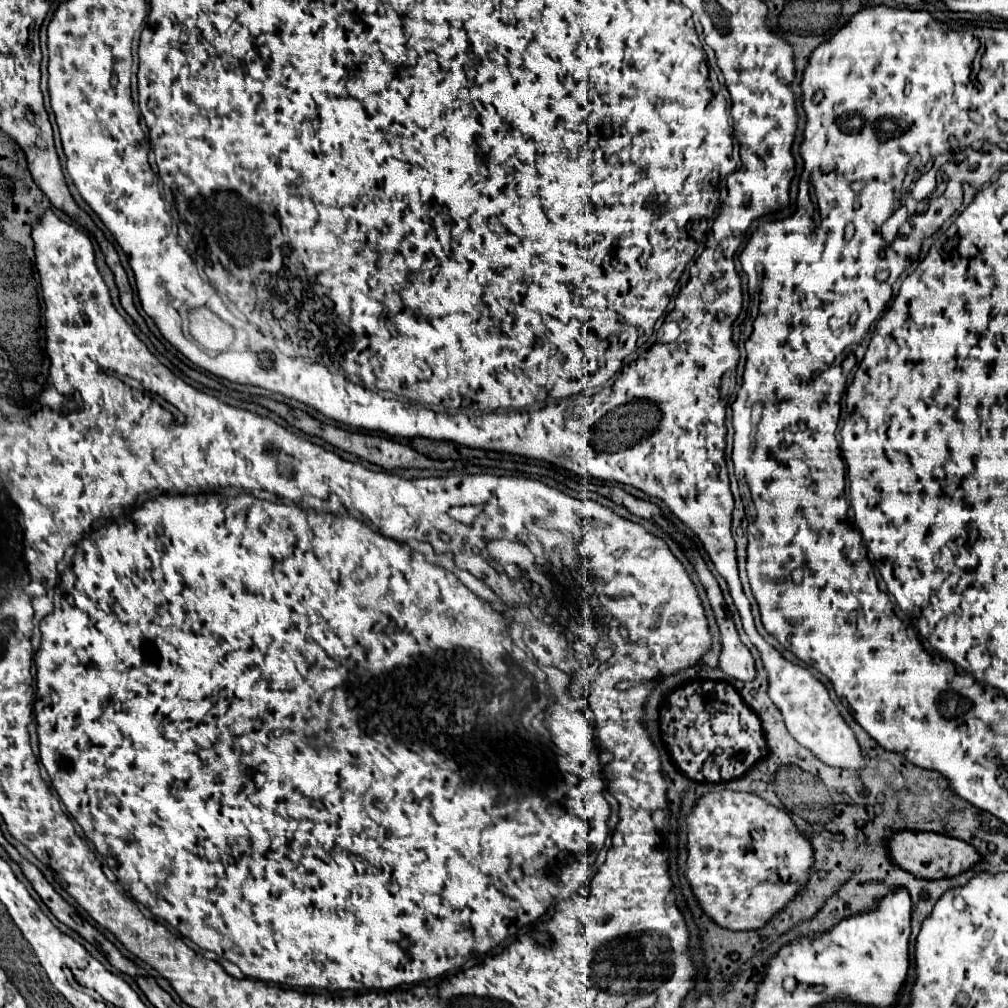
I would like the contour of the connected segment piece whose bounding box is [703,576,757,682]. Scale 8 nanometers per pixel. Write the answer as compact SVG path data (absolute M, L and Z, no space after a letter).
M713 576L713 582L705 580L703 586L709 592L709 602L711 602L711 608L715 612L719 632L721 632L721 642L723 642L719 668L725 674L733 676L735 680L743 680L743 682L755 680L755 676L757 676L755 660L753 660L749 648L739 640L739 634L735 630L735 624L731 620L731 614L727 610L727 604L723 600L723 594L721 594L721 588L719 588L715 576Z

